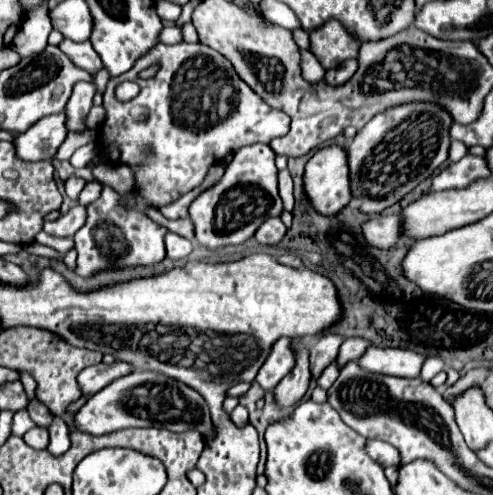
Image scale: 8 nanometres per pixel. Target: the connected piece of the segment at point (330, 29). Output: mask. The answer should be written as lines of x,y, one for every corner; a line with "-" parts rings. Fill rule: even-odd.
336,20
324,24
324,28
316,28
310,32
310,52
318,58
324,70
338,66
348,58
356,58
360,42
352,40

